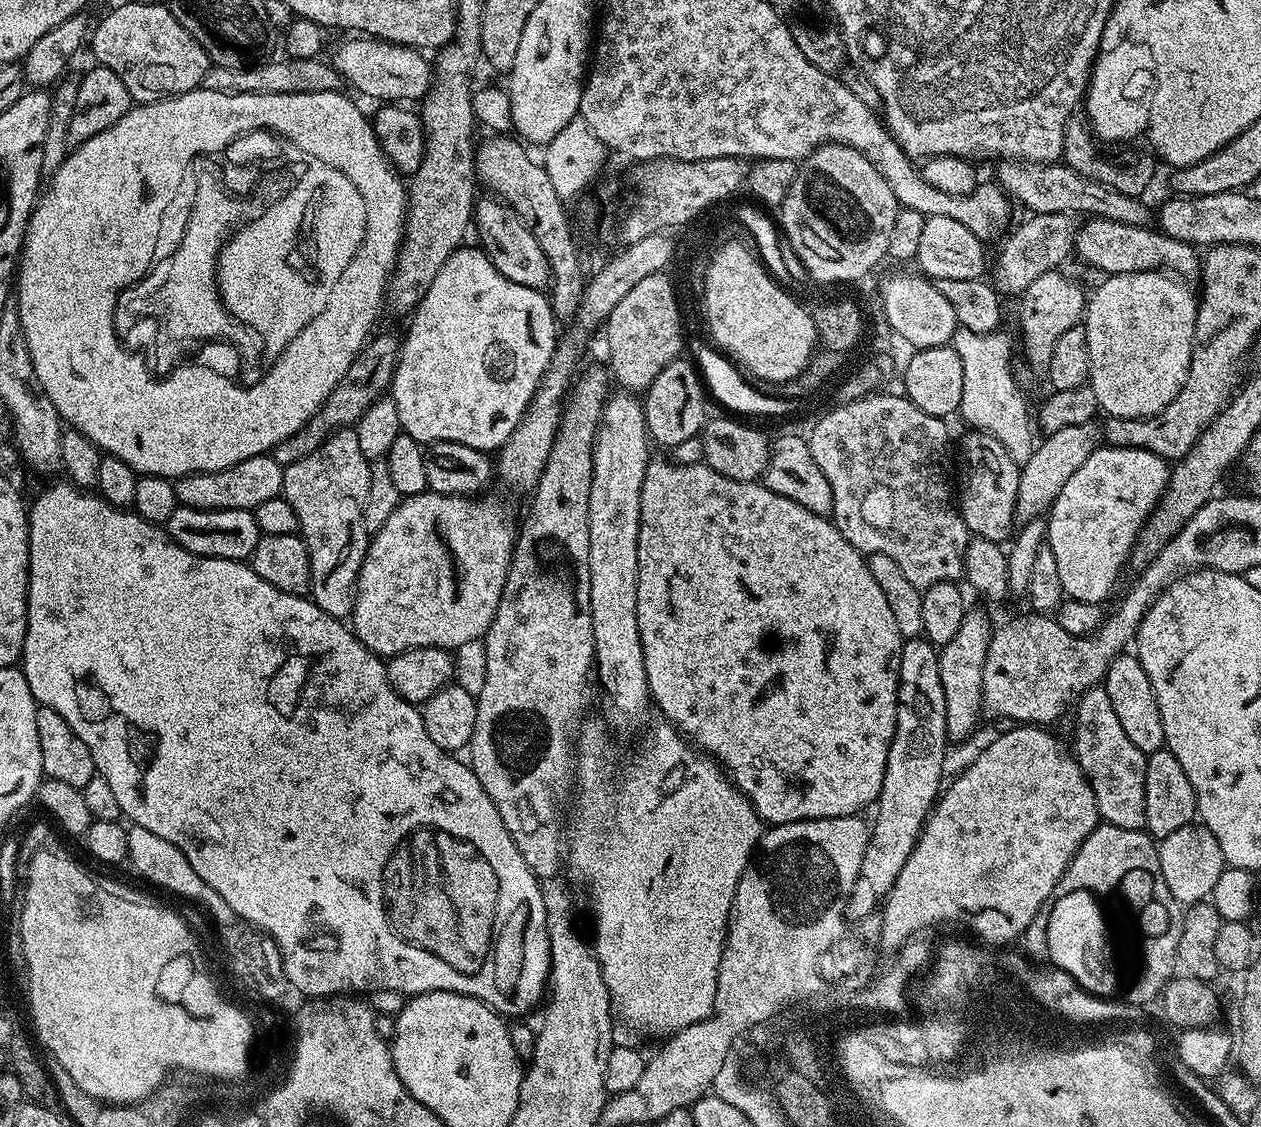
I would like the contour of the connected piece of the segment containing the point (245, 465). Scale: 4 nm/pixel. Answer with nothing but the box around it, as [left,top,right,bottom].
[175,454,284,511]

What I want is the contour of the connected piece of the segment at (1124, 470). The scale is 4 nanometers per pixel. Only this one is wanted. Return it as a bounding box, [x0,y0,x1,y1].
[1046,446,1169,604]

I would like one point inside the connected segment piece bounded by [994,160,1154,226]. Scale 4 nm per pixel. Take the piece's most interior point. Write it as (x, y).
(1042, 188)

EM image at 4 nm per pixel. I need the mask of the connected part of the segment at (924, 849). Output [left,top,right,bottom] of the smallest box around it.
[878,726,1098,950]

